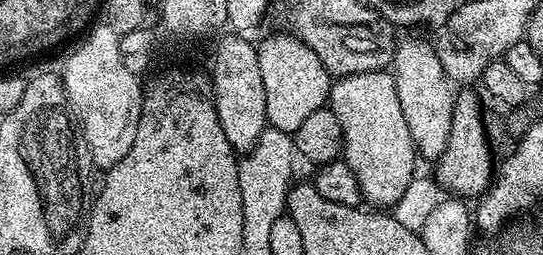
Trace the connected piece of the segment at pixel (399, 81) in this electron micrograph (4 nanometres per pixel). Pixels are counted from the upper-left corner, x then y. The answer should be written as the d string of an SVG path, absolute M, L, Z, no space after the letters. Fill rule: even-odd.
M410 37L407 41L399 40L397 42L392 62L396 93L400 99L400 108L404 111L404 120L408 123L408 135L412 135L417 152L421 156L423 153L430 159L437 159L448 143L448 135L452 131L452 111L456 96L455 90L450 90L452 82L447 77L438 55L439 50L433 49L428 42L421 41L418 37Z

